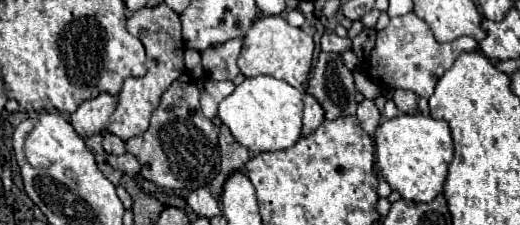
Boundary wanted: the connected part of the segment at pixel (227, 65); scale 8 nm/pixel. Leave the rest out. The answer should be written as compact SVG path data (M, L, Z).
M236 37L236 39L230 39L226 43L220 43L202 51L204 75L214 81L222 81L222 79L232 81L240 73L236 59L240 55L242 43L244 43L244 37Z

